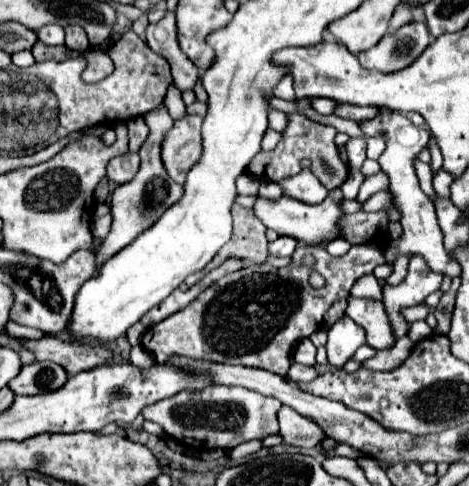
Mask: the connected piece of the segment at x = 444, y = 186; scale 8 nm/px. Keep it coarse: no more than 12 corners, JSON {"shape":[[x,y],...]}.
{"shape":[[442,168],[434,174],[438,196],[450,196],[452,176]]}

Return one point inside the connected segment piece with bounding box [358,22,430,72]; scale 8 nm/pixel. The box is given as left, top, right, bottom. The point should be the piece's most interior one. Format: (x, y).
(393, 52)

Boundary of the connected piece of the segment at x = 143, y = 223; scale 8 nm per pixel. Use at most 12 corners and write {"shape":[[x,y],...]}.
{"shape":[[162,102],[144,114],[150,136],[138,174],[112,194],[112,230],[96,268],[152,226],[184,186],[168,178],[160,142],[172,128]]}

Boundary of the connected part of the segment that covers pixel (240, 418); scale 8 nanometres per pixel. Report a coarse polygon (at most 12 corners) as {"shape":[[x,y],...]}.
{"shape":[[238,386],[142,410],[198,450],[278,432],[280,400]]}

